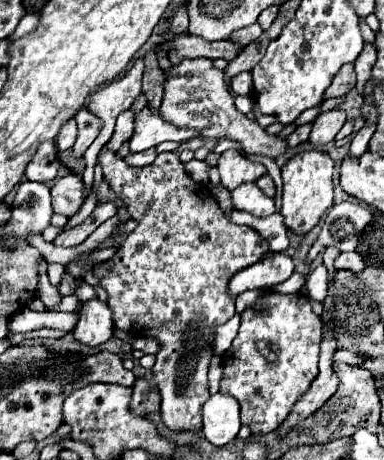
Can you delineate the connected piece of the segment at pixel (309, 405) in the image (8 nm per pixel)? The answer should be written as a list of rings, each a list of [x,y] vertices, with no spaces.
[[[329,327],[329,331],[325,333],[325,337],[323,337],[323,341],[321,341],[319,375],[317,375],[317,379],[311,383],[309,391],[295,403],[295,407],[291,409],[291,413],[289,413],[289,417],[283,421],[283,425],[279,427],[279,433],[281,433],[281,435],[285,435],[287,431],[291,431],[299,421],[303,421],[305,417],[309,417],[313,411],[317,411],[317,409],[329,399],[329,395],[333,395],[333,393],[337,391],[339,379],[337,379],[337,375],[335,375],[333,369],[331,369],[335,349],[337,349],[337,345],[335,345],[335,341],[333,341],[331,327]]]

